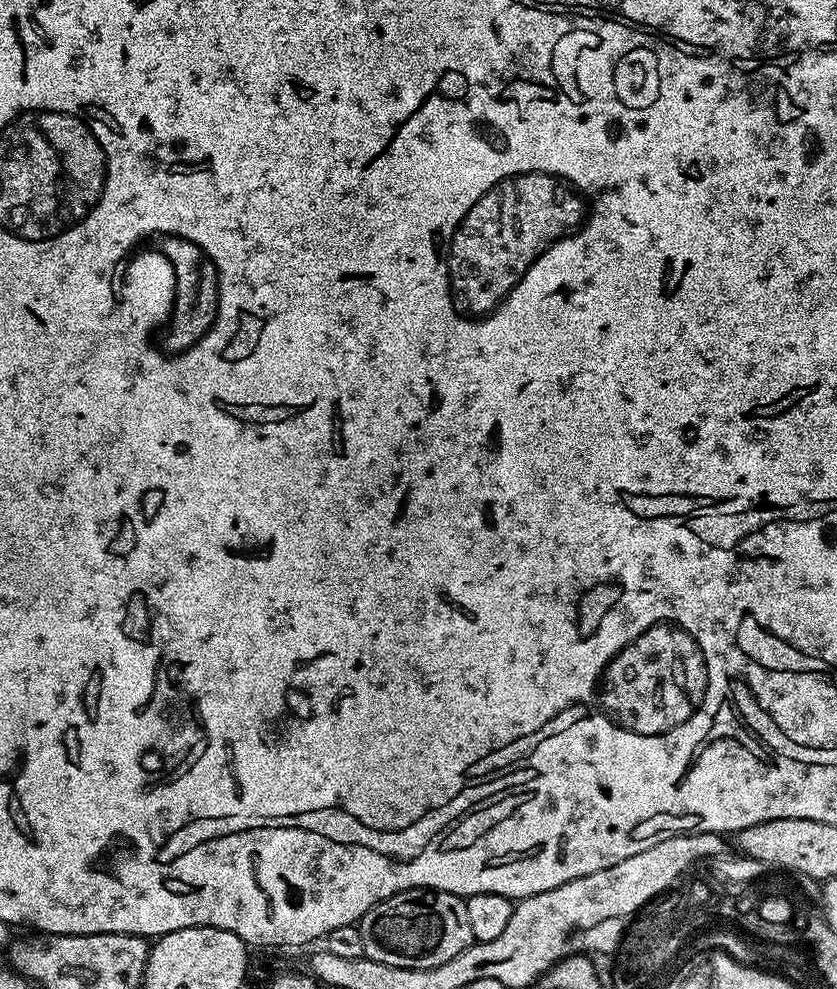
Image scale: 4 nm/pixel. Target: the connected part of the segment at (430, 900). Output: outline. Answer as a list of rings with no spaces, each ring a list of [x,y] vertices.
[[[435,890],[399,892],[397,896],[379,900],[358,921],[364,955],[374,962],[386,962],[386,966],[402,966],[403,968],[433,968],[442,966],[442,962],[450,962],[450,958],[461,956],[474,943],[470,930],[470,918],[466,914],[464,902],[463,896]]]

